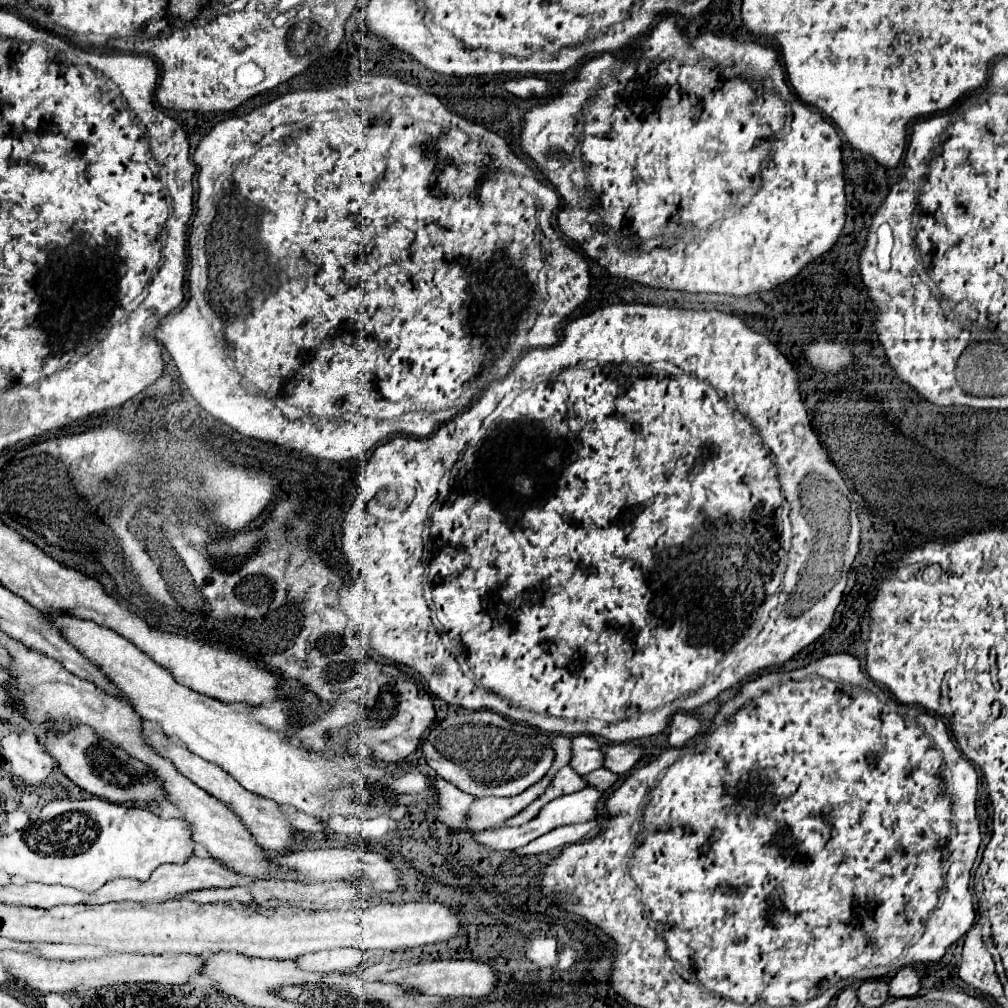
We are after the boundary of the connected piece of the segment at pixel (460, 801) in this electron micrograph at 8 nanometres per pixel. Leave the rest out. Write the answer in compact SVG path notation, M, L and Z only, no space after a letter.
M436 776L436 788L438 788L438 808L434 808L432 814L438 820L456 828L468 824L468 808L474 796L458 790L454 784L448 784L440 776Z

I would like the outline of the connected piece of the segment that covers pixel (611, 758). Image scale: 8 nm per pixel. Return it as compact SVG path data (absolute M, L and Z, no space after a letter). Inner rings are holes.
M608 744L604 748L606 754L606 768L610 768L616 774L628 774L638 764L638 760L644 754L642 746L636 744Z

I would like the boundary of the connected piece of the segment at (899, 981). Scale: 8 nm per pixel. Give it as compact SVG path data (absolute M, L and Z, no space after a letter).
M902 968L890 982L890 994L896 998L916 996L920 990L920 976L914 968Z

